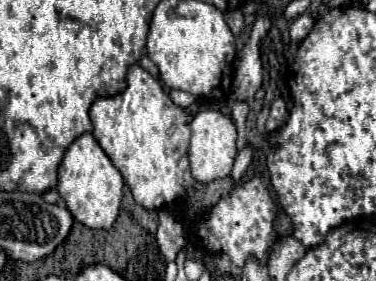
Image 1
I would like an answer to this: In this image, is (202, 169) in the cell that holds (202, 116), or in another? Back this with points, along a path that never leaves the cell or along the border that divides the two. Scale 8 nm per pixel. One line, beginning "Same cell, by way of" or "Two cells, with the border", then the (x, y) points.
Same cell, by way of (212, 133), (209, 145), (204, 169)

